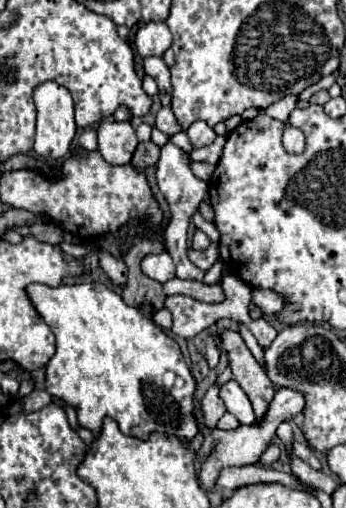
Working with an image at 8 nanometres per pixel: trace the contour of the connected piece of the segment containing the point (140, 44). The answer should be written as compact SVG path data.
M147 23L137 31L135 47L141 57L161 57L171 47L171 33L165 23Z

